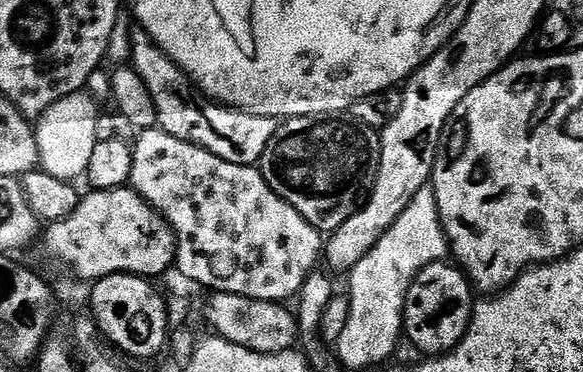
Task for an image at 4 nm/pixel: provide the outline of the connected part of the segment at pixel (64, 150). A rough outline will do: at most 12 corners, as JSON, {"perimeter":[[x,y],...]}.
{"perimeter":[[56,100],[34,130],[41,169],[81,179],[100,141],[99,103]]}

